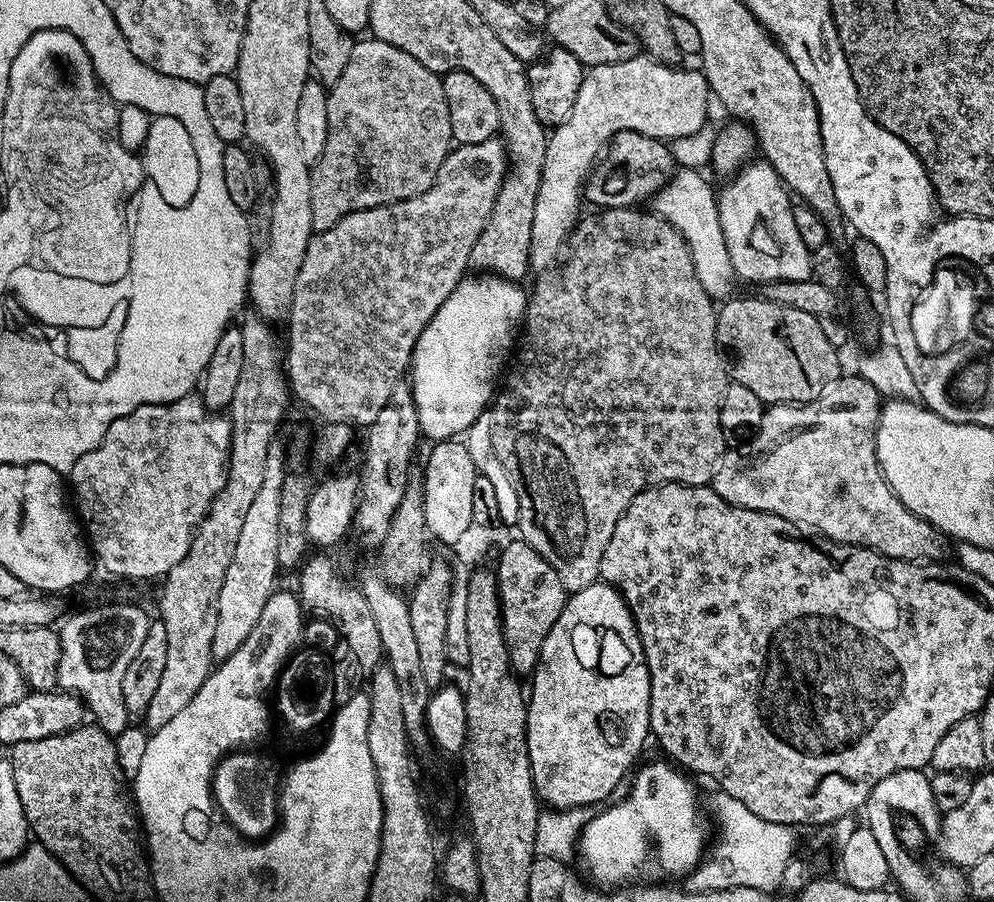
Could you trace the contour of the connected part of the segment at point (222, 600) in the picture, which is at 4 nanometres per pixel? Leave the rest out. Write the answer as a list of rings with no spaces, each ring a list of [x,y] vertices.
[[[242,538],[238,546],[234,546],[234,558],[230,570],[226,570],[226,578],[222,582],[222,590],[216,603],[216,629],[212,639],[213,661],[223,662],[230,659],[238,646],[246,642],[246,638],[254,630],[258,618],[262,618],[262,610],[266,602],[274,595],[276,572],[278,573],[278,542],[275,538],[268,540],[248,540]]]

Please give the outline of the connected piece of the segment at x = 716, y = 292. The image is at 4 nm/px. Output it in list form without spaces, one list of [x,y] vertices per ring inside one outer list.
[[[688,168],[677,171],[672,180],[654,198],[654,211],[662,217],[678,234],[687,237],[690,230],[688,224],[700,224],[700,252],[699,248],[693,251],[692,261],[694,270],[698,274],[698,282],[702,282],[702,290],[712,296],[713,301],[723,302],[729,299],[729,290],[734,281],[732,263],[730,262],[730,250],[726,250],[726,238],[722,234],[722,222],[718,214],[717,189],[708,185],[708,180],[700,172]]]

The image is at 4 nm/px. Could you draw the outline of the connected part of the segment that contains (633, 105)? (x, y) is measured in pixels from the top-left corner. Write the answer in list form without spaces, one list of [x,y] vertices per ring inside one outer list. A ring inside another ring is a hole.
[[[641,54],[626,62],[610,62],[606,66],[594,66],[585,71],[582,86],[578,86],[578,98],[574,98],[574,107],[570,114],[566,114],[566,122],[555,125],[548,138],[546,162],[542,166],[542,178],[538,186],[538,202],[534,206],[534,234],[530,261],[533,269],[551,269],[565,251],[570,233],[582,216],[580,204],[582,205],[584,181],[592,173],[604,149],[618,133],[637,132],[655,140],[671,142],[678,138],[686,138],[686,134],[698,134],[698,130],[702,130],[709,123],[710,93],[703,71],[695,67],[684,67],[663,64]]]

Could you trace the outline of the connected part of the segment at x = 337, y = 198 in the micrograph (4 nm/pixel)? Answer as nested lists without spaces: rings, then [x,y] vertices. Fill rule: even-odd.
[[[364,38],[355,41],[350,62],[342,76],[328,88],[326,146],[310,168],[310,222],[313,233],[330,230],[330,226],[346,218],[346,214],[425,193],[436,181],[442,162],[454,147],[449,102],[446,101],[441,75],[426,69],[418,58],[410,58],[406,50],[390,46],[390,42],[361,39]]]

